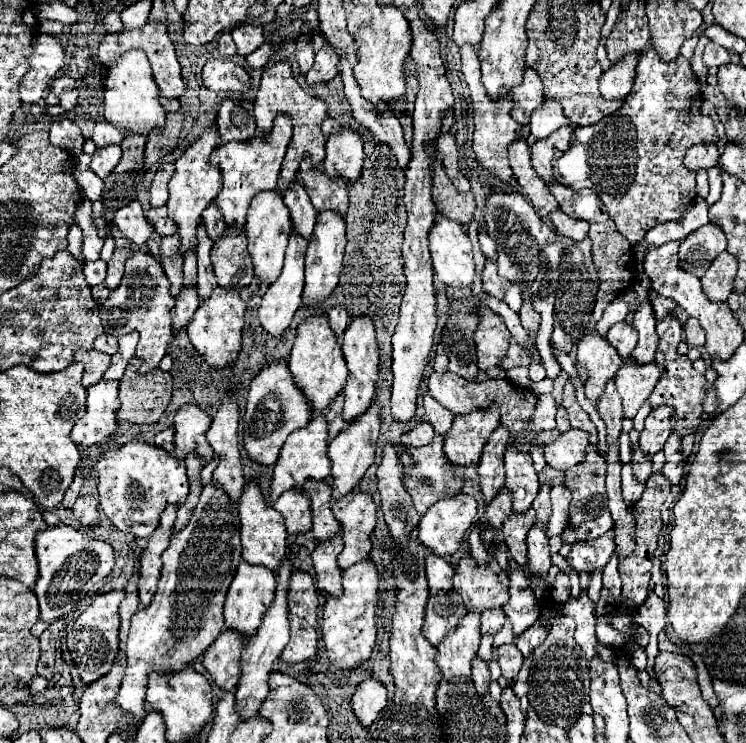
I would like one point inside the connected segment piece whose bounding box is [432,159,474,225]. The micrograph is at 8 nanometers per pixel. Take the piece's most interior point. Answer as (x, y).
(460, 206)

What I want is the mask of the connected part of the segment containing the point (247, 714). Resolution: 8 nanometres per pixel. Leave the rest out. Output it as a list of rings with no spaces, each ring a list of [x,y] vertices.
[[[286,559],[278,571],[278,589],[276,589],[276,597],[272,607],[268,609],[268,613],[262,619],[262,627],[258,629],[258,633],[248,639],[248,645],[244,647],[244,655],[240,659],[240,681],[236,687],[236,711],[240,721],[248,721],[252,717],[258,715],[260,705],[264,703],[266,695],[268,695],[268,675],[272,671],[274,661],[278,659],[278,655],[282,653],[282,649],[288,645],[288,637],[290,637],[290,623],[288,623],[288,579],[292,575],[292,563],[290,559]]]

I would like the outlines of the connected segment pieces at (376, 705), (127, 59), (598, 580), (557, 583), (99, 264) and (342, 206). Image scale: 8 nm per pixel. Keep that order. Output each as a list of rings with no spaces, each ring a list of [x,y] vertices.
[[[372,677],[362,681],[356,693],[352,695],[352,707],[362,727],[370,727],[372,721],[378,717],[378,713],[384,709],[384,705],[386,705],[386,687],[382,687],[382,683],[374,681]]]
[[[128,51],[124,53],[116,67],[108,69],[106,75],[106,91],[104,91],[104,119],[112,123],[118,131],[148,135],[154,129],[162,129],[166,115],[158,101],[158,87],[152,79],[150,63],[144,51]]]
[[[594,569],[592,571],[592,581],[590,581],[590,587],[588,587],[588,595],[594,603],[600,597],[600,589],[602,589],[602,569]]]
[[[558,573],[552,583],[552,599],[554,603],[566,603],[570,599],[570,581],[566,573]]]
[[[94,261],[94,263],[84,263],[84,277],[88,281],[90,287],[98,285],[98,283],[104,283],[104,277],[106,277],[106,263],[104,261]]]
[[[306,157],[300,165],[300,181],[316,211],[336,211],[342,217],[346,215],[348,189],[344,179],[330,179],[322,169],[316,169],[310,163],[310,157]]]

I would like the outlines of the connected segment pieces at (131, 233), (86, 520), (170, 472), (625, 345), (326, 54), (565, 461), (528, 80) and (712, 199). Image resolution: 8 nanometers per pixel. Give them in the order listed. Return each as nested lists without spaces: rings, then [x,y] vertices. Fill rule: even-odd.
[[[132,201],[126,207],[122,207],[120,211],[116,211],[114,225],[120,229],[120,233],[126,239],[136,243],[138,247],[142,247],[150,239],[150,235],[154,233],[154,227],[144,217],[144,211],[138,201]]]
[[[84,495],[84,497],[78,497],[72,511],[84,527],[94,527],[94,525],[98,525],[98,509],[96,507],[98,507],[96,499],[90,495]]]
[[[130,441],[124,449],[108,451],[98,463],[100,503],[112,525],[124,533],[148,539],[158,527],[160,515],[168,505],[182,505],[188,497],[188,477],[184,461],[160,447]]]
[[[620,321],[620,323],[614,323],[610,327],[606,339],[612,343],[612,347],[616,347],[616,351],[620,353],[620,357],[626,359],[634,351],[638,335],[636,335],[636,329],[632,327],[632,323]]]
[[[324,43],[324,47],[316,53],[312,69],[306,73],[306,83],[312,87],[316,83],[328,83],[338,75],[340,55],[334,51],[332,45]]]
[[[570,429],[544,447],[544,457],[550,467],[566,471],[576,463],[584,461],[586,447],[588,447],[588,433],[582,429]]]
[[[526,69],[524,71],[524,81],[522,85],[514,87],[510,91],[512,97],[512,119],[518,121],[520,125],[528,125],[530,123],[530,113],[534,111],[536,105],[540,105],[540,99],[544,99],[542,95],[542,81],[538,77],[538,73],[534,69]]]
[[[720,167],[708,169],[708,183],[710,183],[710,195],[706,197],[706,203],[712,205],[712,203],[716,203],[716,199],[720,199],[720,191],[722,191],[722,175],[720,175]]]

